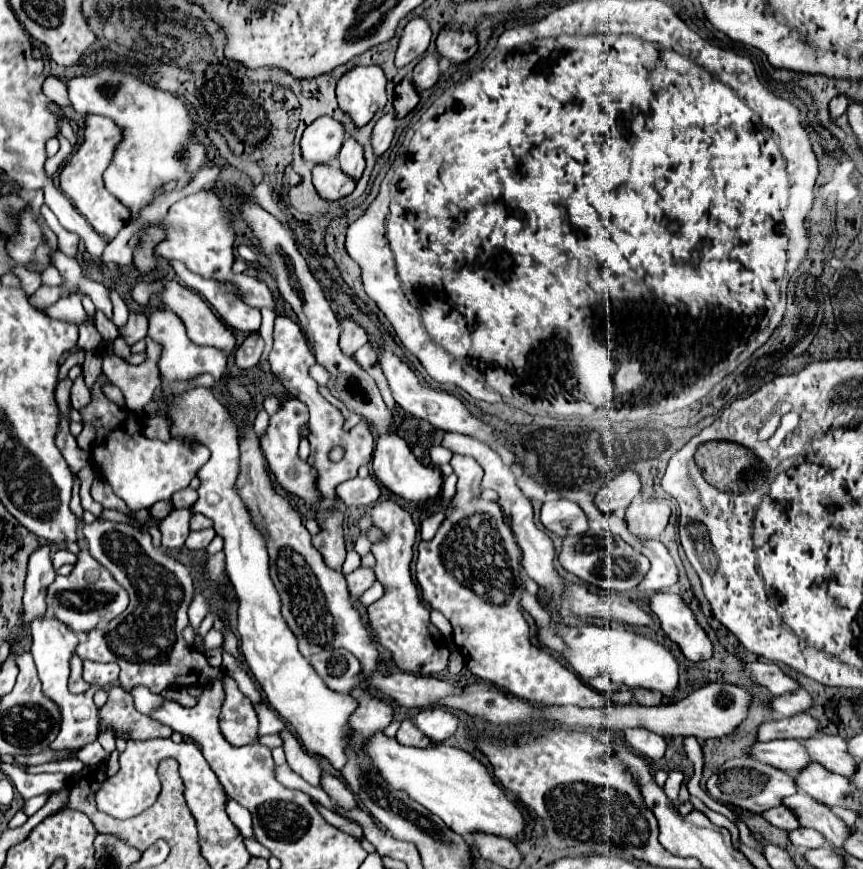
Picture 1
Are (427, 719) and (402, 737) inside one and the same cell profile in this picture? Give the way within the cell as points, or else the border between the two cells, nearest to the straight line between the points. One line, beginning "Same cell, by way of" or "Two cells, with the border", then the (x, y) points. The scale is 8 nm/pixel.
Two cells, with the border (412, 718), (413, 723), (416, 723), (416, 726), (426, 736), (428, 736), (428, 738), (433, 743)

